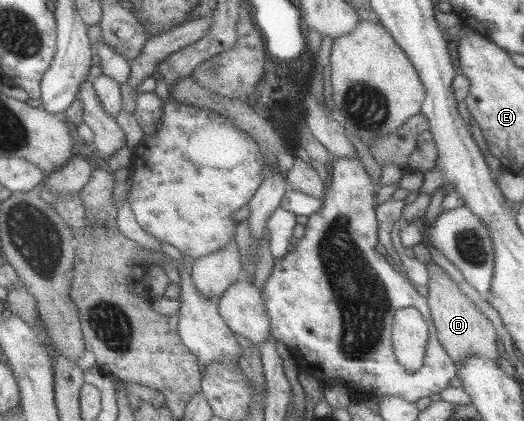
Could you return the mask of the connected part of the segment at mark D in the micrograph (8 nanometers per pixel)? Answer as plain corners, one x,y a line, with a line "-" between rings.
434,260
425,263
429,273
427,283
428,296
427,302
437,329
437,336
442,344
442,347
448,352
448,355
453,359
454,363
459,366
459,363
468,356
479,355
498,361
498,337
496,329
490,319
480,310
479,307
460,290
456,281

